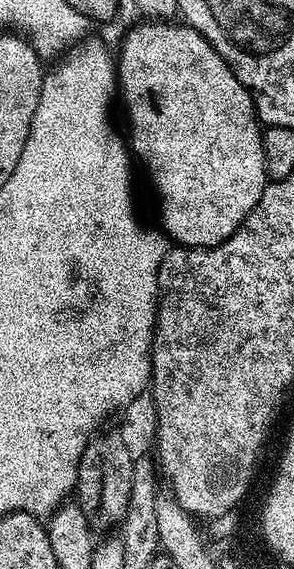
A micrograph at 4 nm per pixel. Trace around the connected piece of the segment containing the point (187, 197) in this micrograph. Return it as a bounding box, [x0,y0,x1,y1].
[115,20,267,248]

